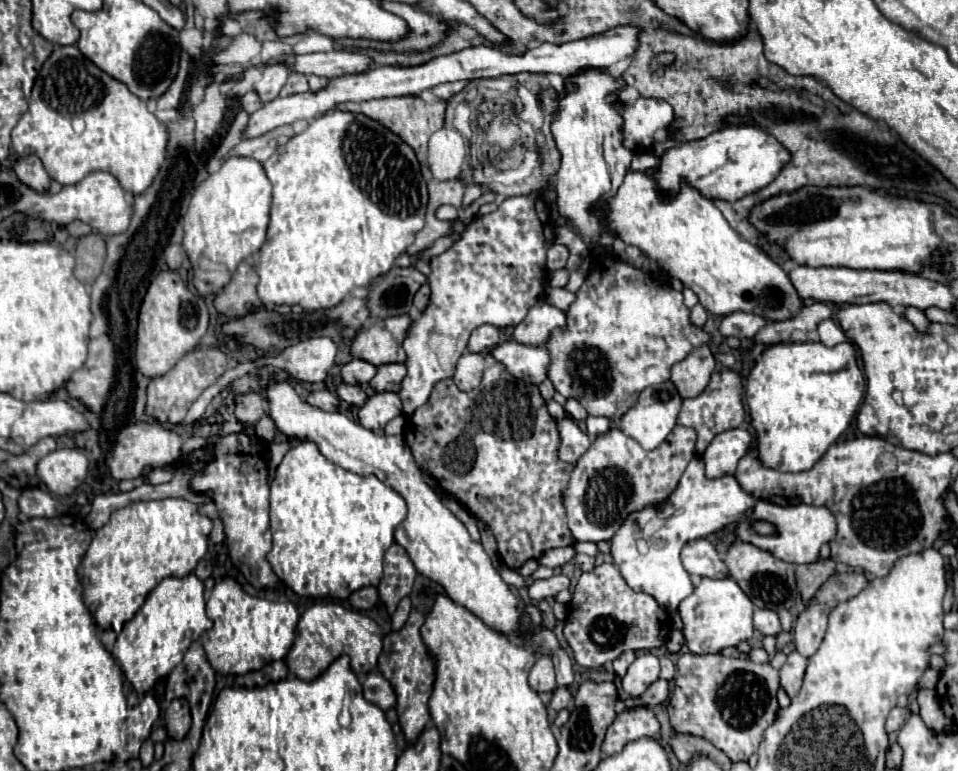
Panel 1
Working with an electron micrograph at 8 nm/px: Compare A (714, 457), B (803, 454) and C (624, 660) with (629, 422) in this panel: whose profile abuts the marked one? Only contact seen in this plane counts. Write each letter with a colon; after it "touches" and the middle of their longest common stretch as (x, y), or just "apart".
A: apart
B: apart
C: apart

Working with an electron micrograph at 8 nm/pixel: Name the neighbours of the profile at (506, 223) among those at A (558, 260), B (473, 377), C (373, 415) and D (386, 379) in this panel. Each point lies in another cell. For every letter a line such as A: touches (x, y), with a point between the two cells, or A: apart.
A: touches (546, 257)
B: touches (456, 363)
C: touches (401, 403)
D: touches (403, 377)

